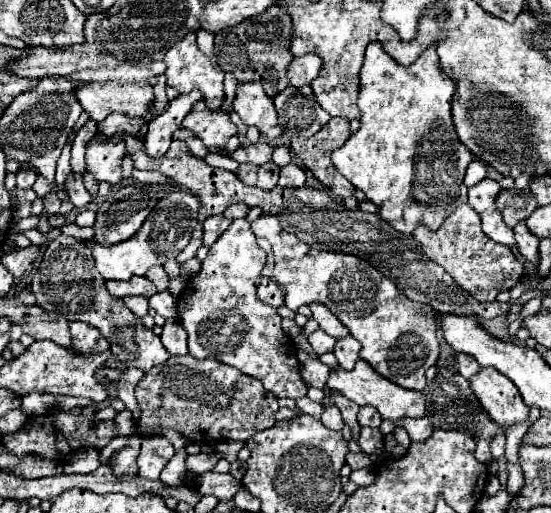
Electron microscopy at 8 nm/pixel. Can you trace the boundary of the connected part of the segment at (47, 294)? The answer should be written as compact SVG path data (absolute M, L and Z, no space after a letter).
M59 234L43 254L37 274L33 276L31 292L37 298L37 304L47 312L65 314L69 322L85 322L101 330L101 334L113 342L113 354L127 364L127 368L141 368L147 372L149 368L165 362L169 352L161 344L159 336L155 336L149 328L145 328L139 318L123 304L121 298L115 298L107 292L105 280L95 268L95 260L91 250L79 242L77 238Z

